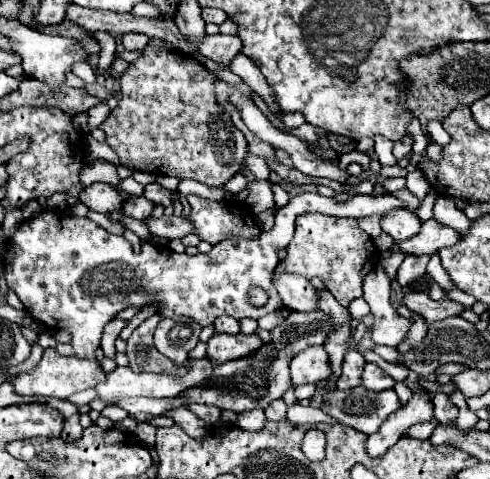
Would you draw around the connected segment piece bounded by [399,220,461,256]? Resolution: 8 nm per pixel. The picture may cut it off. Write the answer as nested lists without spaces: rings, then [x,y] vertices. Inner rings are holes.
[[[427,220],[421,224],[421,232],[411,240],[399,242],[401,252],[405,254],[435,254],[441,248],[449,248],[461,240],[461,234],[437,220]]]

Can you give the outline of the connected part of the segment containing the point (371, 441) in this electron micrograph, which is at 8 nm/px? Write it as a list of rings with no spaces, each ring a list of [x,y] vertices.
[[[415,392],[411,400],[401,406],[381,428],[367,438],[367,452],[369,456],[383,456],[413,424],[433,420],[433,402],[427,392]]]

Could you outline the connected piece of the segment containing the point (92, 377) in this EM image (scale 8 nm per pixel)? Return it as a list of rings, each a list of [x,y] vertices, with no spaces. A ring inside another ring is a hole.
[[[47,348],[41,364],[31,374],[19,374],[13,380],[13,388],[17,394],[41,394],[53,398],[69,398],[75,392],[95,388],[105,380],[105,370],[97,360],[75,360],[75,356],[61,356],[55,348]]]

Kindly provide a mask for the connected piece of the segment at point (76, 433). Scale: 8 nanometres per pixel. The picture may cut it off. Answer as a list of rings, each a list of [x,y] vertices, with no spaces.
[[[73,414],[65,420],[65,428],[63,428],[61,438],[63,440],[77,440],[81,436],[81,432],[83,432],[83,428],[79,424],[79,414]]]

